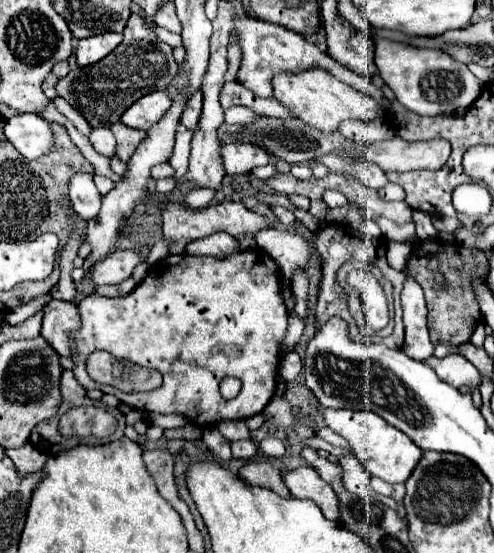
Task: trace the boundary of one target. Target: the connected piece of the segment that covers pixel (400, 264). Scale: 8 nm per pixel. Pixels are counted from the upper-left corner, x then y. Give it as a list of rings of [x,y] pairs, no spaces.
[[[391,243],[391,247],[387,247],[387,263],[389,267],[393,267],[395,271],[403,273],[405,269],[405,259],[411,253],[411,249],[403,243]]]

